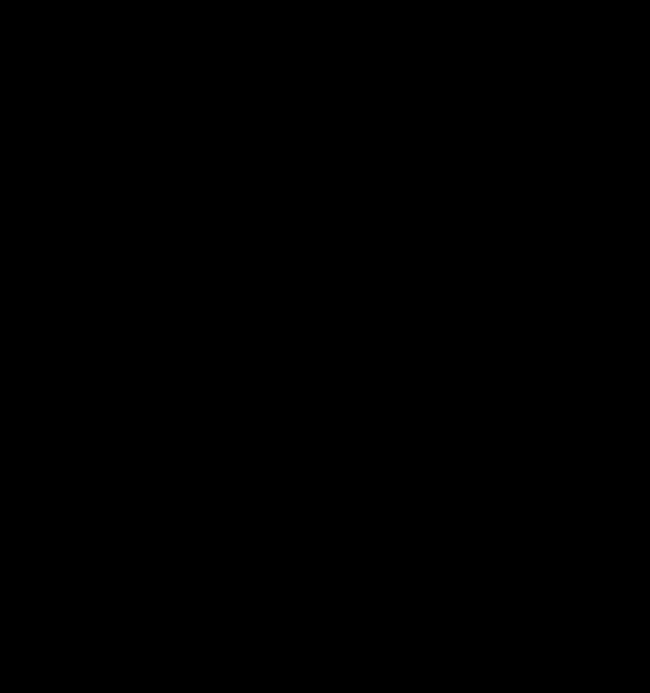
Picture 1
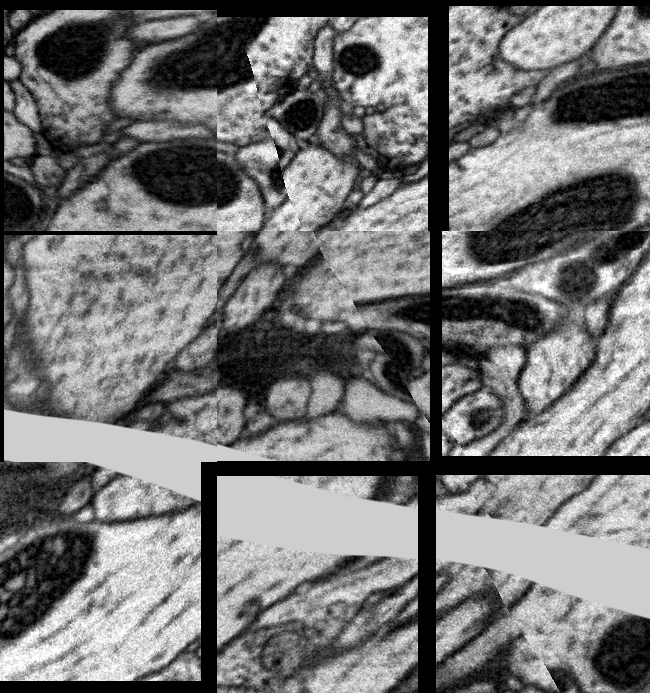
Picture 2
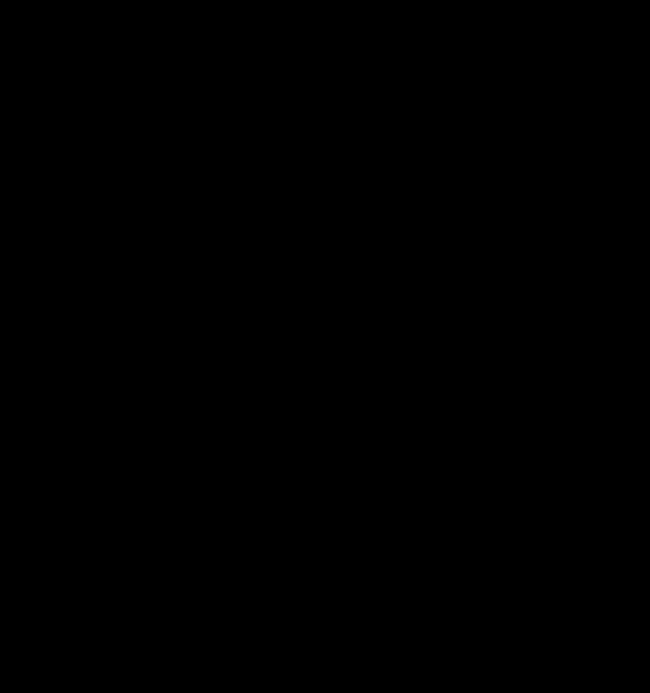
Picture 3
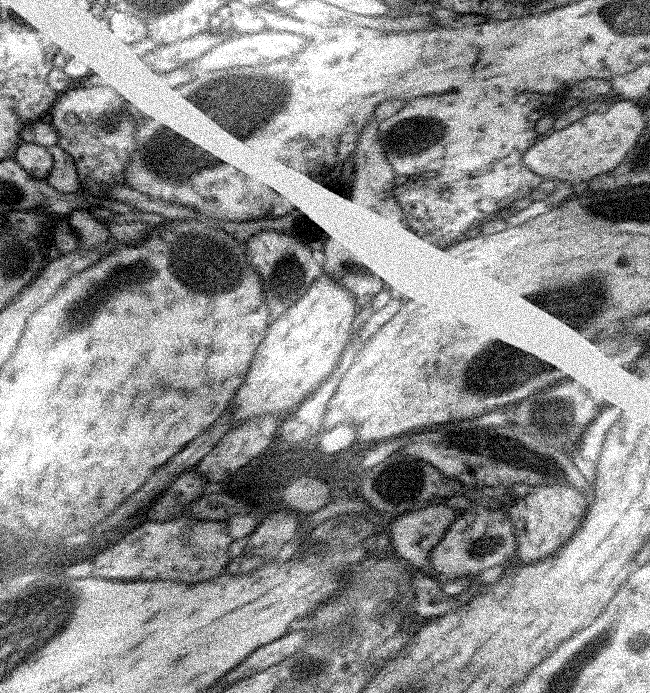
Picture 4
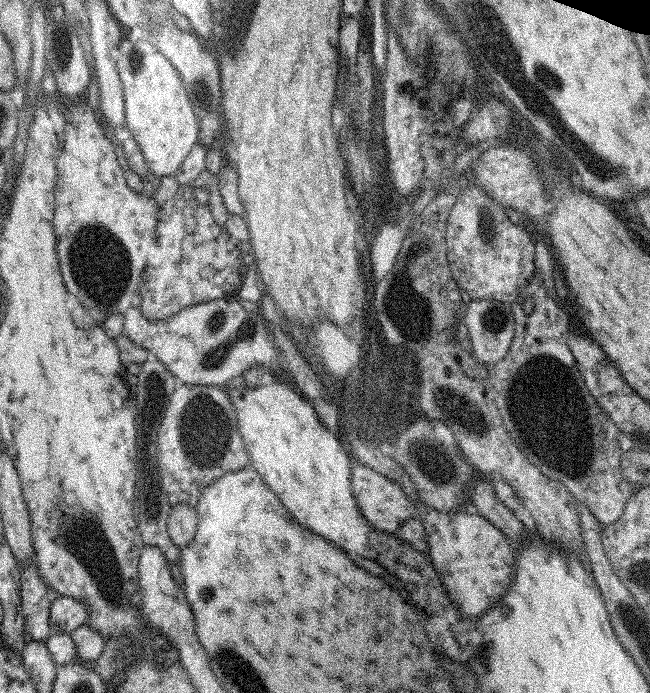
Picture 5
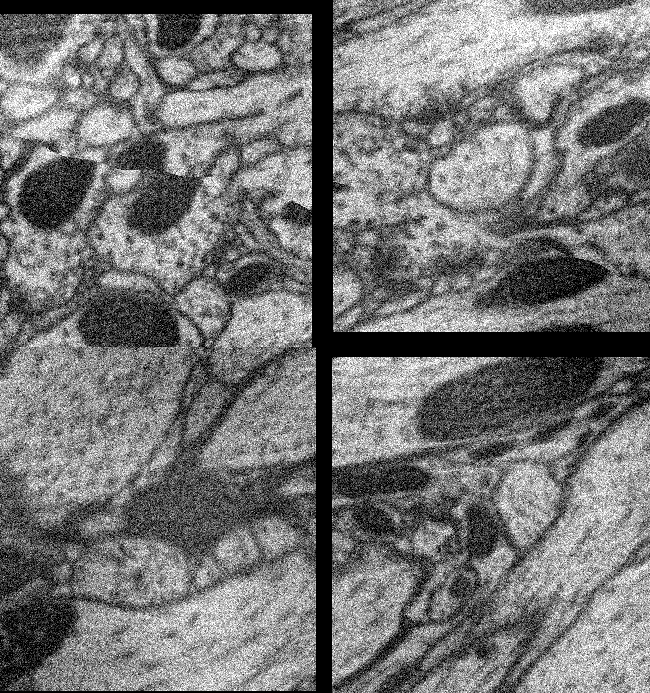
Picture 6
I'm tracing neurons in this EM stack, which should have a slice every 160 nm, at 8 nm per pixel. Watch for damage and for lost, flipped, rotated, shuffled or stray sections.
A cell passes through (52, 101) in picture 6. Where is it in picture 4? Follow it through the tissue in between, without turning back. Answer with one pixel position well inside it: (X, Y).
(124, 28)

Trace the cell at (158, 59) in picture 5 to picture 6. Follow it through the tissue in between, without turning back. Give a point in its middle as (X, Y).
(485, 172)

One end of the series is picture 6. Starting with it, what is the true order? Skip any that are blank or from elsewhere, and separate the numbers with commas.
6, 2, 4, 5

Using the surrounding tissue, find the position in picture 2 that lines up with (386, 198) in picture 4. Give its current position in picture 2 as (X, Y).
(348, 127)

